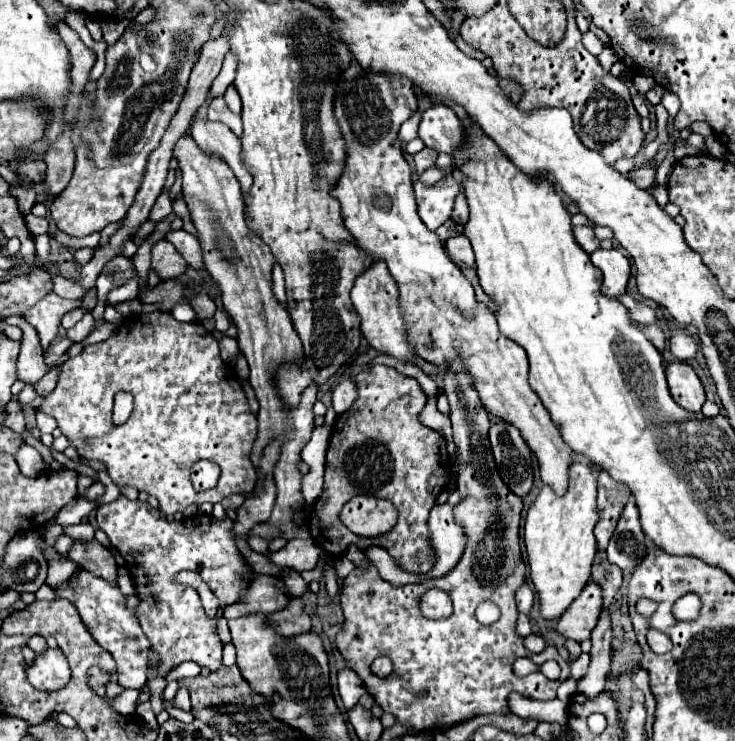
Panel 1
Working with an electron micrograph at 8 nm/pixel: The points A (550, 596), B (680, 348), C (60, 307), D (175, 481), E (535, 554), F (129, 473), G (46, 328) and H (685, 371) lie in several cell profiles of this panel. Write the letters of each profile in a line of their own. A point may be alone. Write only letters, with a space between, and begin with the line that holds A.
A E
B
C G
D F
H

